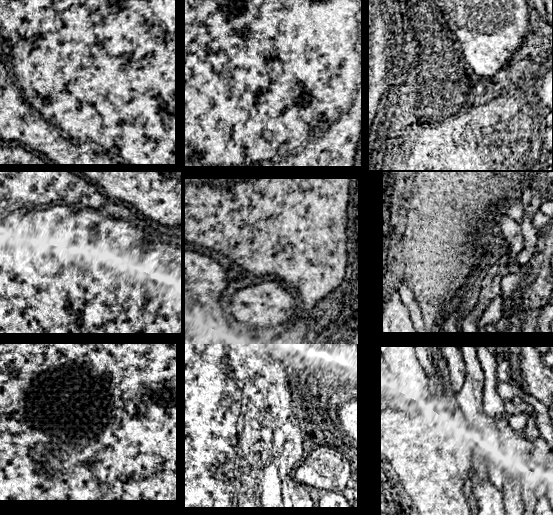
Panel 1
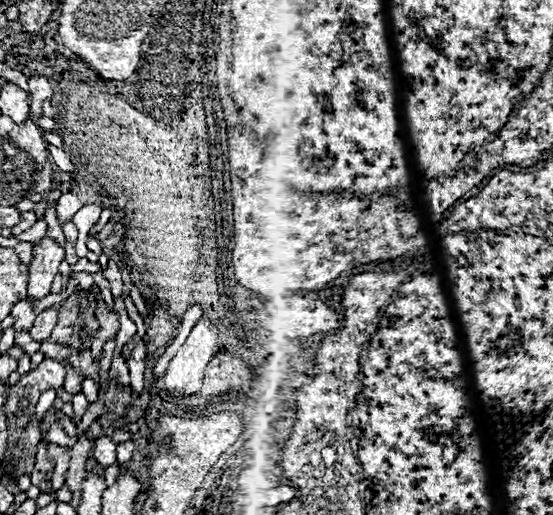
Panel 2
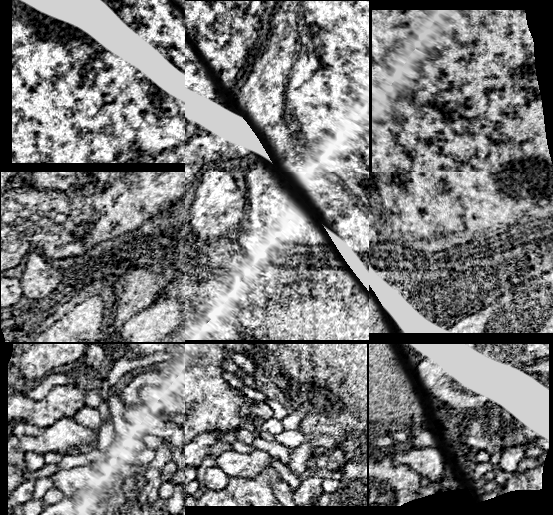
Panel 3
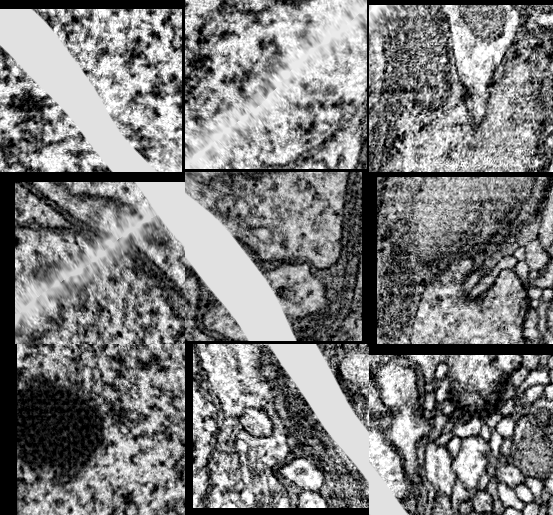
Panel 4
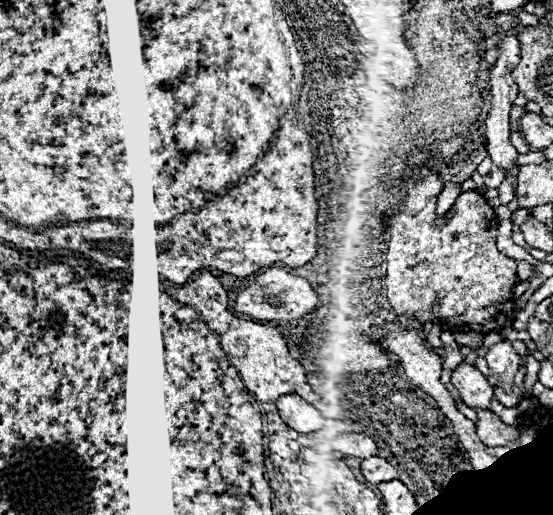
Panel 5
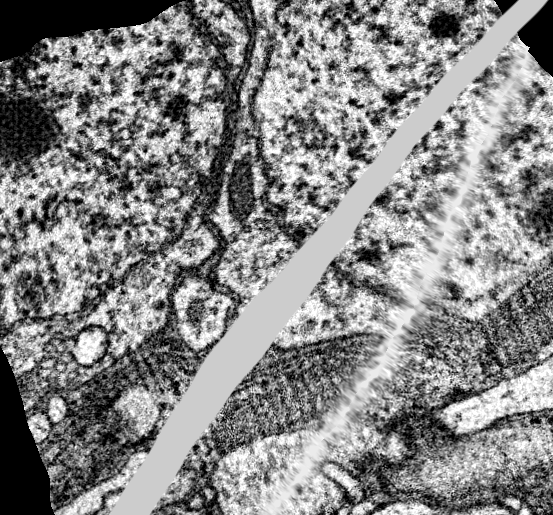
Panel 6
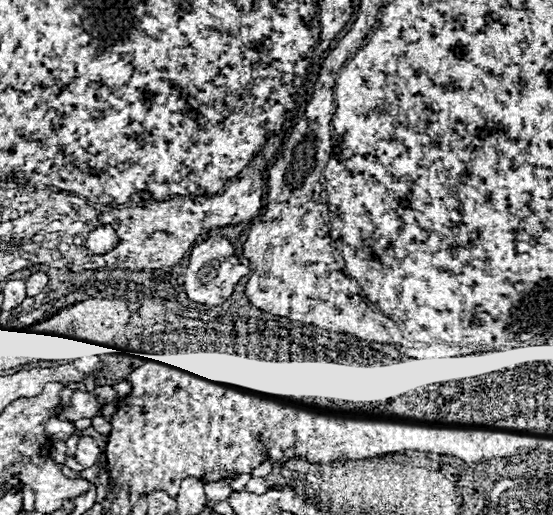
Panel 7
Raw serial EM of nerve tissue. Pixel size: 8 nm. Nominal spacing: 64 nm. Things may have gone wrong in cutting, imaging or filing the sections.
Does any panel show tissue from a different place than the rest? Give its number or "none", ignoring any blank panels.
none

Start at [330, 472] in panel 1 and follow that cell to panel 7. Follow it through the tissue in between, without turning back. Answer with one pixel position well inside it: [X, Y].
[35, 285]

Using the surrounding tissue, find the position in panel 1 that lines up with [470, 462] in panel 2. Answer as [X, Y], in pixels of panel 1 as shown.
[127, 422]

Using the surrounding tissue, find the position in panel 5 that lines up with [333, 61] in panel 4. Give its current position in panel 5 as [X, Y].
[251, 56]

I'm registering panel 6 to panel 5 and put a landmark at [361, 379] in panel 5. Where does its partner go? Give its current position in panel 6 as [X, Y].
[126, 409]

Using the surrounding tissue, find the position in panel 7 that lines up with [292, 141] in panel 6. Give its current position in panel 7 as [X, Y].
[370, 123]

